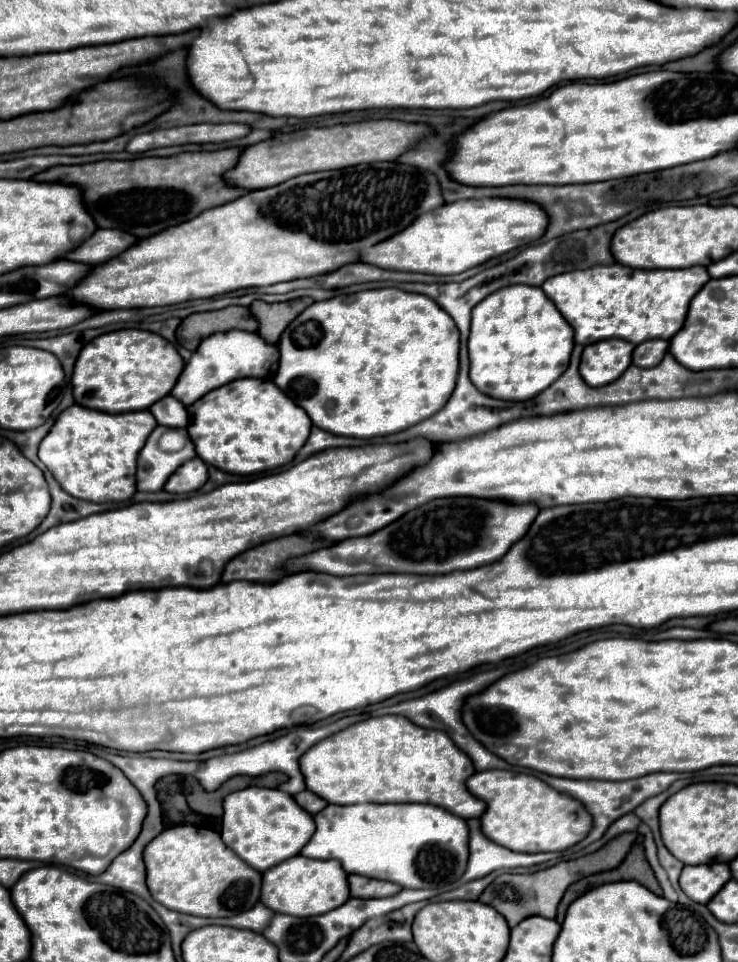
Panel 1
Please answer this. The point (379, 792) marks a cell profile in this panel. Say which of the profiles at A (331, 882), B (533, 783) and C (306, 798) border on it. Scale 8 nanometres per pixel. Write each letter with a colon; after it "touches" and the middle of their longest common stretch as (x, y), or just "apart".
A: apart
B: touches (474, 795)
C: touches (318, 795)

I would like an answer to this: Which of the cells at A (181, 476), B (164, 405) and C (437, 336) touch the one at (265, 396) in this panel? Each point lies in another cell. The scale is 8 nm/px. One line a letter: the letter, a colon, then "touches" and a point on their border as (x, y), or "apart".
A: touches (202, 460)
B: touches (188, 416)
C: touches (292, 400)

